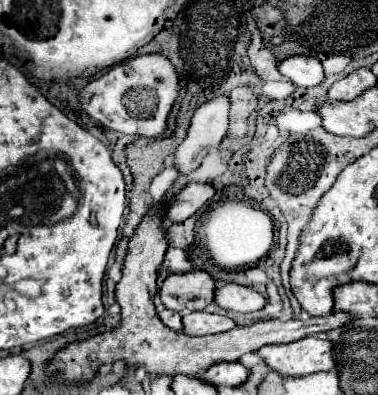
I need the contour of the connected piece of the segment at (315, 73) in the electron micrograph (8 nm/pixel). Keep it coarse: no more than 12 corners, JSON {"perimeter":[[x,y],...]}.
{"perimeter":[[291,55],[277,69],[297,87],[323,81],[315,57]]}

